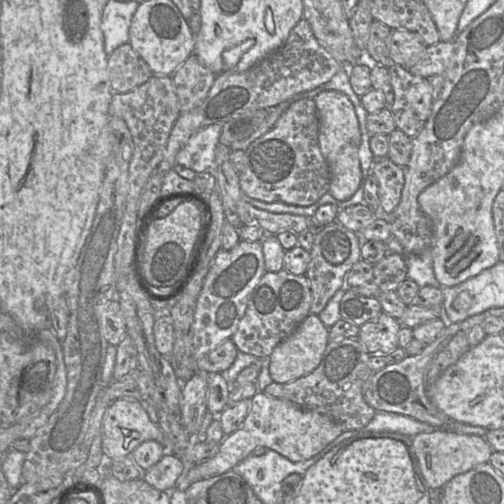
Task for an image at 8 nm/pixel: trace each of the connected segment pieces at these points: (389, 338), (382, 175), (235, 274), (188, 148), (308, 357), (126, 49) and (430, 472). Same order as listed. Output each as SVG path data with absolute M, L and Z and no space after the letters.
M382 311L380 315L360 326L358 339L370 355L388 355L398 345L399 320Z
M374 156L371 173L378 180L380 206L387 214L392 213L400 202L405 183L403 168L393 163L388 156Z
M240 240L230 250L221 248L211 262L196 301L193 323L193 356L198 360L215 350L238 329L249 298L265 274L265 262L260 241Z
M223 124L206 126L191 136L185 146L177 153L176 163L204 173L213 169L216 148L220 143Z
M309 314L269 356L272 380L276 383L288 383L311 373L320 364L328 342L329 329L317 314Z
M130 43L117 47L108 56L111 88L126 93L148 81L154 73Z
M434 429L412 437L412 448L421 475L429 488L443 487L454 476L489 462L493 448L484 437Z

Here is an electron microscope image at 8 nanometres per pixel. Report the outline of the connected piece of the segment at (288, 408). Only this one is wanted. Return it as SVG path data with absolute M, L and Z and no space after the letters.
M258 391L252 397L249 413L238 430L224 437L214 457L196 464L182 474L176 488L184 491L196 481L230 471L259 446L274 450L292 462L308 460L320 453L342 432L343 429L339 424L323 414L303 409L290 401L274 398Z

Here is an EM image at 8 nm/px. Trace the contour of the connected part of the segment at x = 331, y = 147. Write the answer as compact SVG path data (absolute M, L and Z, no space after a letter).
M326 90L318 94L315 103L319 113L319 144L330 169L329 193L337 200L352 197L360 186L362 171L359 160L361 133L354 106L343 93Z

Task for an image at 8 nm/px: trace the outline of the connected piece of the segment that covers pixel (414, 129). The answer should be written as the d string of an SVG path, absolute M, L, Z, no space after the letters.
M398 64L388 70L394 92L390 110L396 128L409 138L414 138L421 132L432 111L434 99L430 82Z

